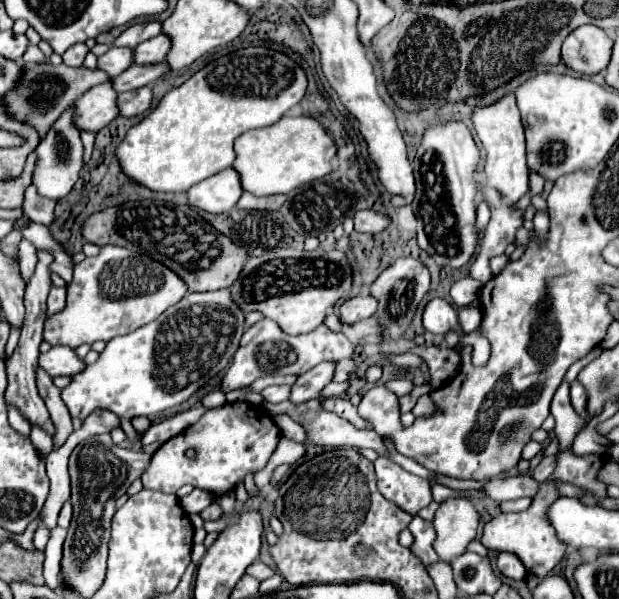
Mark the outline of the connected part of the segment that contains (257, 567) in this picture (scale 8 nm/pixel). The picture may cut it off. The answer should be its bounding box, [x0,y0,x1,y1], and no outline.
[248,561,274,581]

